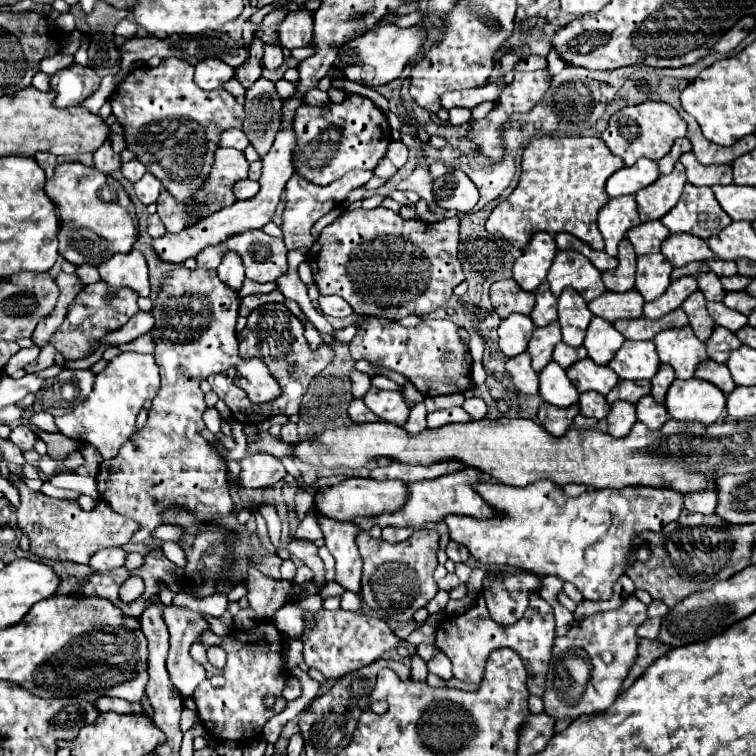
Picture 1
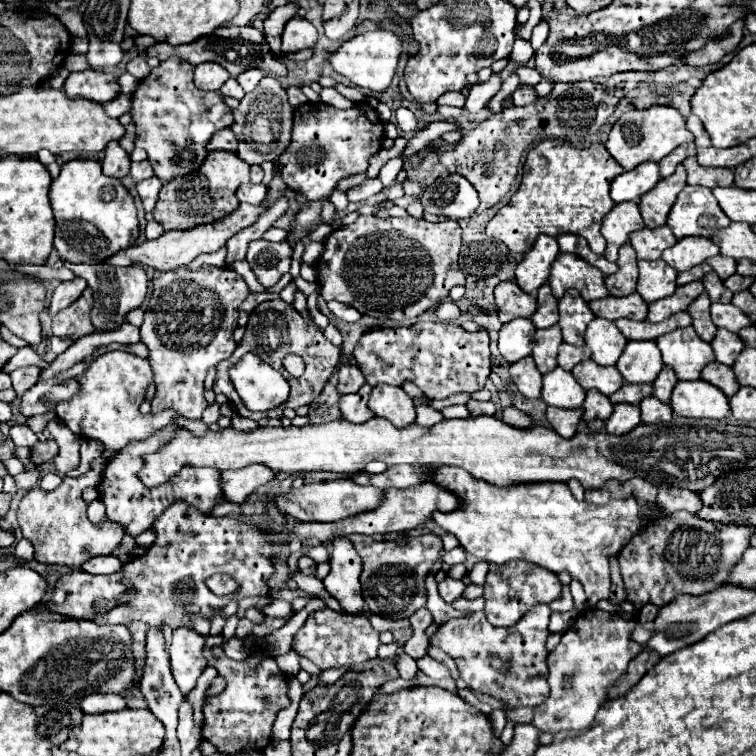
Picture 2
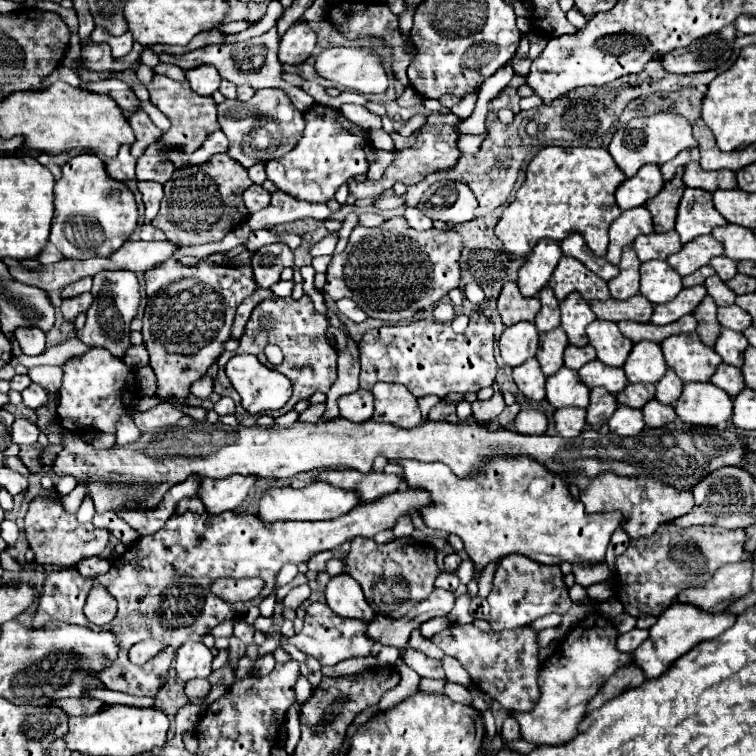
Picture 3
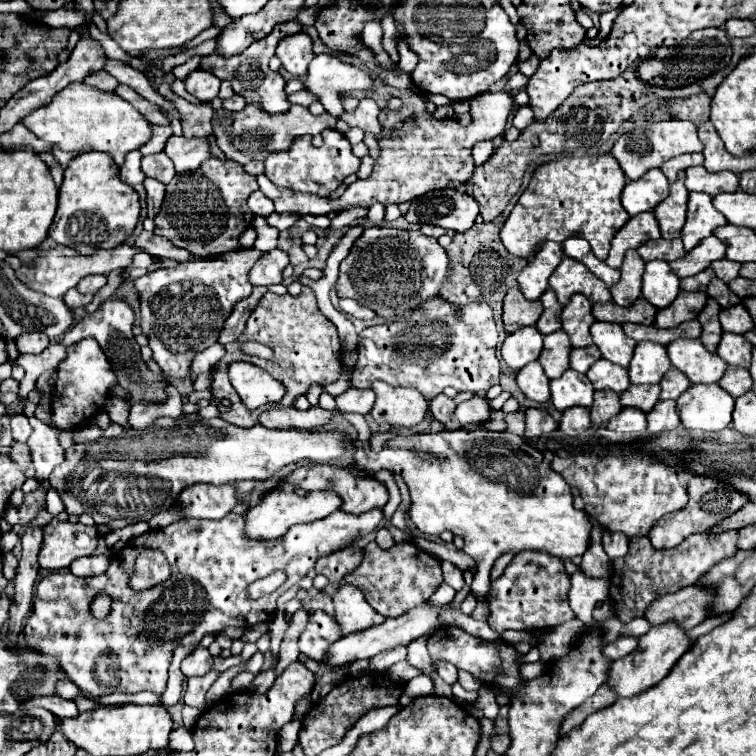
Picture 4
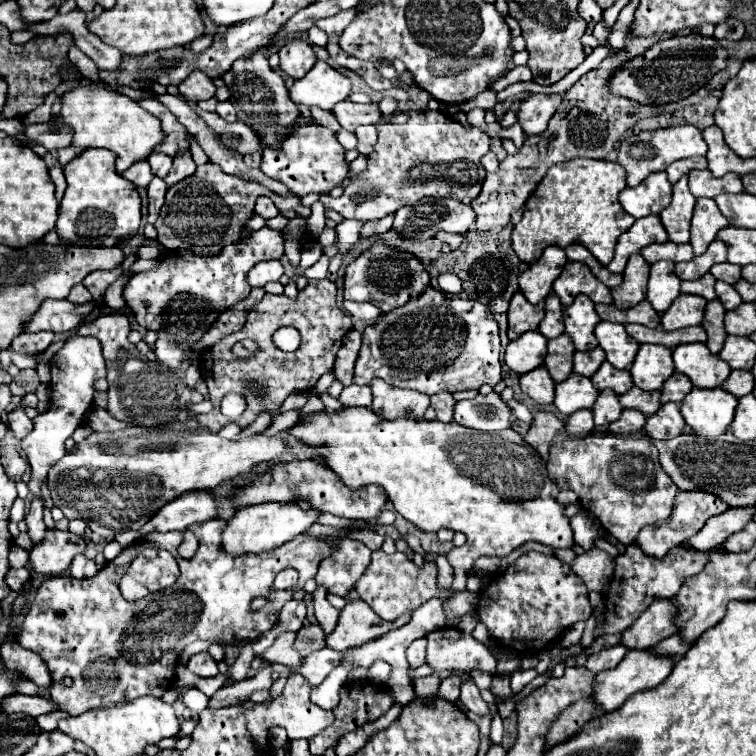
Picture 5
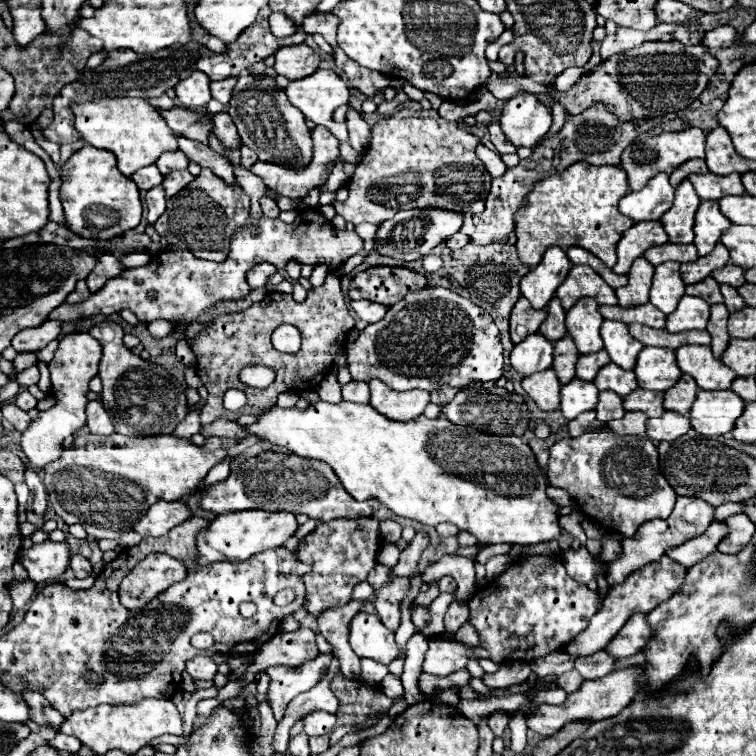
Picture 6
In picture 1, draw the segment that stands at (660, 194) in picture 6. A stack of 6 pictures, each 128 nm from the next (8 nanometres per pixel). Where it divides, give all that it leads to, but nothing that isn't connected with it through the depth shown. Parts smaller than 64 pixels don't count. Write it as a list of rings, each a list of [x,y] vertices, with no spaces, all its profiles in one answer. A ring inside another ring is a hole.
[[[640,158],[634,166],[624,166],[620,172],[614,172],[606,182],[606,192],[610,198],[636,194],[640,188],[650,186],[658,176],[658,164],[654,160]]]

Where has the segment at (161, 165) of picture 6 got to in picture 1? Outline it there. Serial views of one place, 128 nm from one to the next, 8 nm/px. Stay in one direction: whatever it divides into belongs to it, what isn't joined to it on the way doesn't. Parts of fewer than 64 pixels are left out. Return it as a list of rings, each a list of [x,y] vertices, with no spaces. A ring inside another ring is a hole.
[[[130,160],[130,162],[122,164],[122,174],[134,184],[134,182],[138,182],[146,174],[146,168],[138,160]]]

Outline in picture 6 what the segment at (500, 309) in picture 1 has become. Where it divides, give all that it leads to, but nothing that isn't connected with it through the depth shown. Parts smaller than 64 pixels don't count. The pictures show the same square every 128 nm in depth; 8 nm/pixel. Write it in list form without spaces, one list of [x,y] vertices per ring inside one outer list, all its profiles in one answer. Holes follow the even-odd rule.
[[[520,296],[518,302],[512,308],[512,316],[510,316],[510,338],[514,344],[518,344],[520,340],[524,340],[526,336],[538,332],[538,326],[544,322],[546,318],[546,310],[536,310],[530,306],[530,302]]]

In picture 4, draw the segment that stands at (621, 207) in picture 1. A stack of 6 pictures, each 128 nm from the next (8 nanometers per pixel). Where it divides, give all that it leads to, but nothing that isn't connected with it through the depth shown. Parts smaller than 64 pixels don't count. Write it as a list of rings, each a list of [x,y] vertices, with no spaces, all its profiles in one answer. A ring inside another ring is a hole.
[[[644,212],[644,214],[632,216],[620,228],[620,232],[614,234],[612,248],[610,248],[610,254],[606,258],[606,264],[612,266],[612,268],[620,268],[626,250],[638,248],[640,244],[644,244],[646,240],[652,240],[652,238],[660,238],[660,228],[658,228],[654,214]]]

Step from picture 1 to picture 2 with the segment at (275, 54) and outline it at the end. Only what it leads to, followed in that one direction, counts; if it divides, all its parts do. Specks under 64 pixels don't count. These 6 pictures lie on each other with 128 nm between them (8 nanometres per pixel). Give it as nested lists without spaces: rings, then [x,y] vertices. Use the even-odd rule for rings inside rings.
[[[286,4],[286,6],[280,6],[276,10],[270,12],[270,16],[264,20],[264,38],[270,46],[270,52],[276,54],[276,56],[282,56],[280,52],[280,36],[282,36],[282,28],[284,24],[296,14],[298,6],[296,4]]]

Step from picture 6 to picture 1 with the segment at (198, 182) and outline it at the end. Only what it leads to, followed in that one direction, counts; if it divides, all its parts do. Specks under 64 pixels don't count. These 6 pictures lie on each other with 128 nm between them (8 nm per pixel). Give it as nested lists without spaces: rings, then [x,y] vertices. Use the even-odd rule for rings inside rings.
[[[218,148],[208,184],[204,186],[204,192],[200,192],[200,200],[204,200],[202,214],[206,216],[234,204],[232,186],[242,178],[248,178],[248,160],[244,158],[244,152],[236,148]],[[162,190],[156,204],[158,204],[158,216],[170,234],[184,230],[184,226],[188,224],[188,216],[184,216],[184,210],[176,204],[176,200],[172,200],[168,192]]]

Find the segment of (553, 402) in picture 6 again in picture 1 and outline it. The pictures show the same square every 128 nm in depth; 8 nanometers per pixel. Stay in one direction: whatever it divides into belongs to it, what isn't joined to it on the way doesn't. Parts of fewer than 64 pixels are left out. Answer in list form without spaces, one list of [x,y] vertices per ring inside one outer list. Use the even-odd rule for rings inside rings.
[[[528,352],[512,356],[506,360],[506,372],[510,374],[514,386],[524,394],[538,394],[538,374],[530,366]]]

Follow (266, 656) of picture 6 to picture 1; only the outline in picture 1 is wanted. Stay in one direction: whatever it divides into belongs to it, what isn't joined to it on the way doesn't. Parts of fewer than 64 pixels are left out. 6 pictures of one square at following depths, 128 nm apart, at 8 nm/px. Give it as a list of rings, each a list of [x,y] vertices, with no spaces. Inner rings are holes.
[[[320,610],[316,614],[316,628],[304,628],[304,660],[310,668],[320,670],[328,680],[338,680],[358,668],[378,660],[386,650],[398,648],[403,642],[380,618],[352,610]]]

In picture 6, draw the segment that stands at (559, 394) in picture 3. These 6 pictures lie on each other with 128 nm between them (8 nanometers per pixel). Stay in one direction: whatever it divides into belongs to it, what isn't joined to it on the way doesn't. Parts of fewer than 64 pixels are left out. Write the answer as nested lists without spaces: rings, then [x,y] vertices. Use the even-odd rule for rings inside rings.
[[[572,378],[560,390],[560,410],[566,420],[572,420],[586,410],[594,410],[596,404],[598,404],[598,388],[592,382]]]

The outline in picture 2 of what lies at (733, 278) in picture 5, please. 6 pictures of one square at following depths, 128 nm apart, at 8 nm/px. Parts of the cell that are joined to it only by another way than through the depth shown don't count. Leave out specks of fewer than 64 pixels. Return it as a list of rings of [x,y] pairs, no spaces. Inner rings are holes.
[[[714,256],[708,260],[708,264],[712,266],[712,270],[722,278],[726,280],[728,276],[732,276],[736,272],[736,260],[734,258],[726,258],[726,256]]]

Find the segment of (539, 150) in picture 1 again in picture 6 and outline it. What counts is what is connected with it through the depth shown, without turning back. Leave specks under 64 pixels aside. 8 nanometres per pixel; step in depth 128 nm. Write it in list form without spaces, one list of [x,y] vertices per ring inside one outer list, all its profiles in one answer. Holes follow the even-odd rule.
[[[576,162],[566,170],[540,180],[516,212],[516,250],[522,264],[534,268],[548,246],[580,246],[598,256],[608,268],[616,264],[616,244],[634,224],[618,210],[618,200],[628,192],[628,178],[620,166],[592,166]]]

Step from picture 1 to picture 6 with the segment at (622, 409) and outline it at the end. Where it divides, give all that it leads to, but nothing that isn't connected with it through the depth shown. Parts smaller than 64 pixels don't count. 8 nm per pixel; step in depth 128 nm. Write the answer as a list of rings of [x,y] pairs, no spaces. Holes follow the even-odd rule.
[[[626,412],[624,418],[620,420],[612,420],[608,422],[608,428],[616,434],[636,434],[636,436],[644,436],[644,424],[646,424],[648,416],[644,416],[644,412]]]

